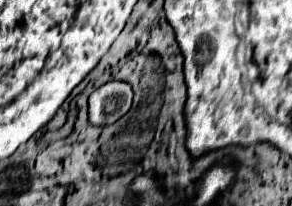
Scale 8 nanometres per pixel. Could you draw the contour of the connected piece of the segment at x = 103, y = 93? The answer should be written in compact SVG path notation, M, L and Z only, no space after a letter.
M109 81L89 97L89 123L105 127L121 119L133 103L133 89L125 81Z

